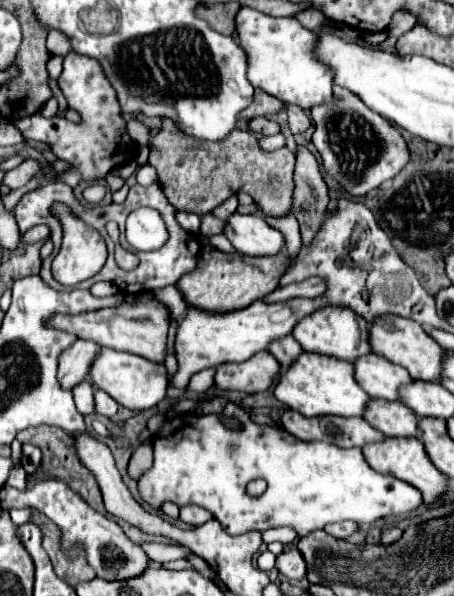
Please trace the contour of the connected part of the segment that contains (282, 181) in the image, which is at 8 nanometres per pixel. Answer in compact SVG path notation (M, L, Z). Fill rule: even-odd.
M163 117L163 129L151 139L149 163L157 169L157 173L159 173L159 185L163 189L165 197L169 199L169 203L175 209L183 209L183 211L189 211L189 213L203 215L203 213L213 211L227 197L243 191L243 193L249 193L253 197L253 201L261 207L263 215L281 217L281 215L291 213L295 155L287 147L281 147L281 149L271 151L271 153L261 151L259 143L257 143L257 137L253 133L249 133L249 131L233 129L223 141L203 141L203 139L189 137L187 133L183 133L179 129L179 125L173 119Z

